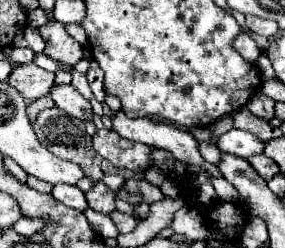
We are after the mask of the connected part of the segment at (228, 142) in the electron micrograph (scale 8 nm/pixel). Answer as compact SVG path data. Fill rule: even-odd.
M233 128L233 130L225 132L223 136L219 136L217 148L221 150L221 154L249 158L249 156L257 156L263 152L263 142L259 138L255 138L251 132Z

